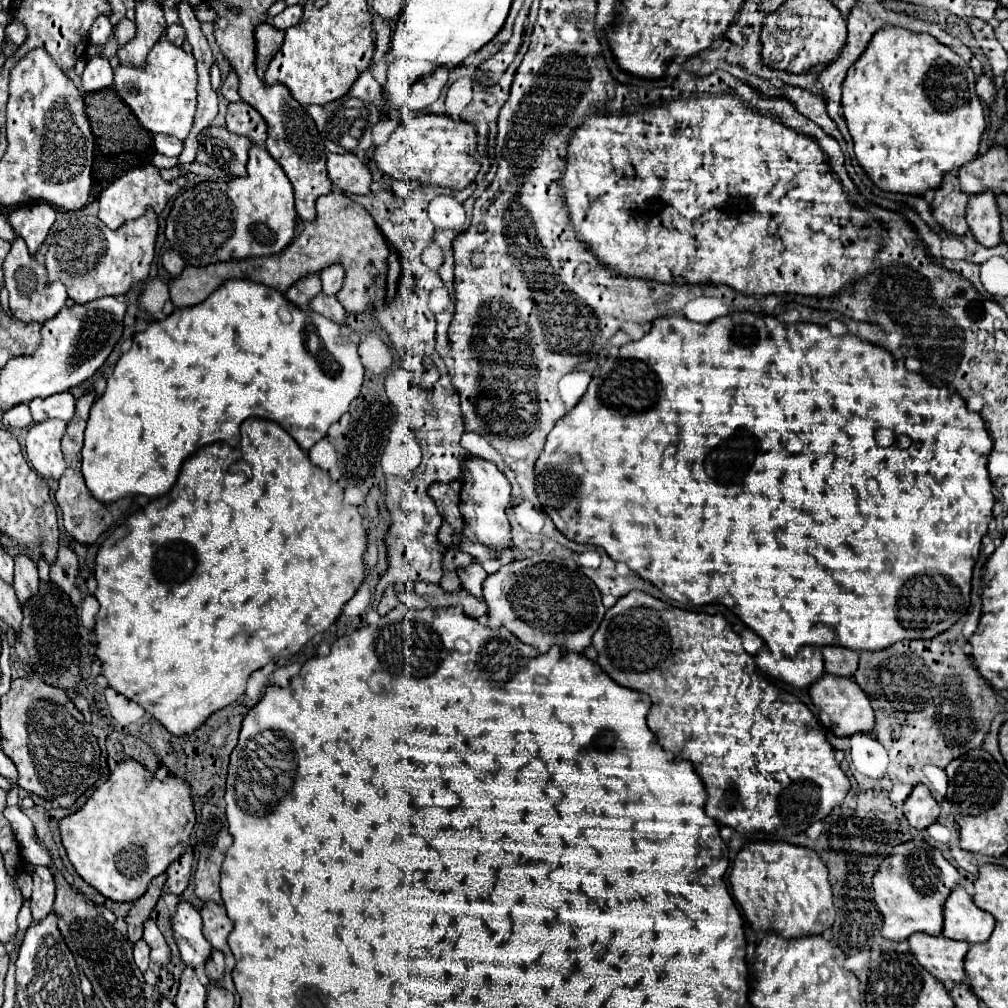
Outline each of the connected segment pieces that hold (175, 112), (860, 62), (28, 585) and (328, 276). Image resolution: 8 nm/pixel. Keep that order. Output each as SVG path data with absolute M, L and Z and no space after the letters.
M162 36L146 58L146 66L120 64L114 70L114 88L118 96L132 108L140 124L150 132L170 134L184 140L194 122L196 104L196 62L172 40Z
M882 28L874 34L874 38L870 40L866 52L854 62L854 66L848 70L848 76L844 80L842 86L842 108L844 108L844 118L848 124L848 132L854 140L854 152L858 158L858 164L866 170L868 178L884 192L896 192L896 194L912 194L912 196L924 196L926 190L936 190L942 184L942 178L948 172L956 172L962 164L970 162L972 158L978 156L978 148L980 148L980 136L986 128L986 120L984 120L984 108L976 96L974 90L974 72L972 68L950 48L938 44L930 34L914 34L908 32L904 28Z
M26 554L14 556L14 590L20 602L26 602L38 590L38 568Z
M332 264L320 272L320 278L322 278L322 292L324 294L336 294L342 288L344 268L340 264Z

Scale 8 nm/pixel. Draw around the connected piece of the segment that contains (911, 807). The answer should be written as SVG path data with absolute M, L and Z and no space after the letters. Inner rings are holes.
M918 784L918 786L914 786L908 800L904 802L902 812L904 812L910 826L924 830L936 822L936 818L940 814L940 804L932 798L928 786Z

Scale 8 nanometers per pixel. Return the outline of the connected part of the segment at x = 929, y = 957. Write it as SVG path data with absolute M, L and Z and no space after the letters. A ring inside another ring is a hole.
M912 934L908 938L910 952L916 960L940 982L964 982L964 956L968 952L968 942L948 940L944 936Z

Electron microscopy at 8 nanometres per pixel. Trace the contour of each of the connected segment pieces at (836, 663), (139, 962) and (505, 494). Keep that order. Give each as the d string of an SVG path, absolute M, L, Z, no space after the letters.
M824 646L824 670L834 676L852 678L858 668L858 652L842 646Z
M138 940L134 944L134 960L136 960L136 966L140 968L140 972L146 972L146 968L148 968L148 962L150 962L148 954L150 954L148 944L144 940Z
M470 456L462 462L462 490L460 490L460 514L464 522L474 530L478 542L492 550L504 552L510 546L510 524L506 508L510 504L510 482L496 468L494 462Z

